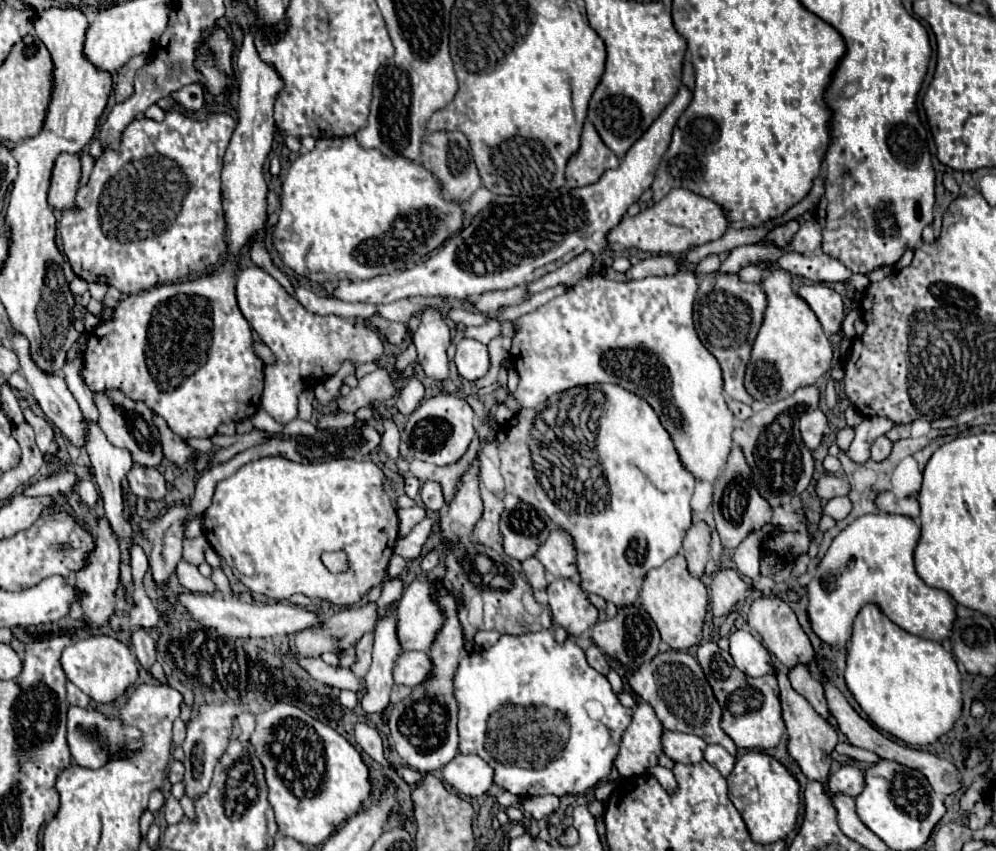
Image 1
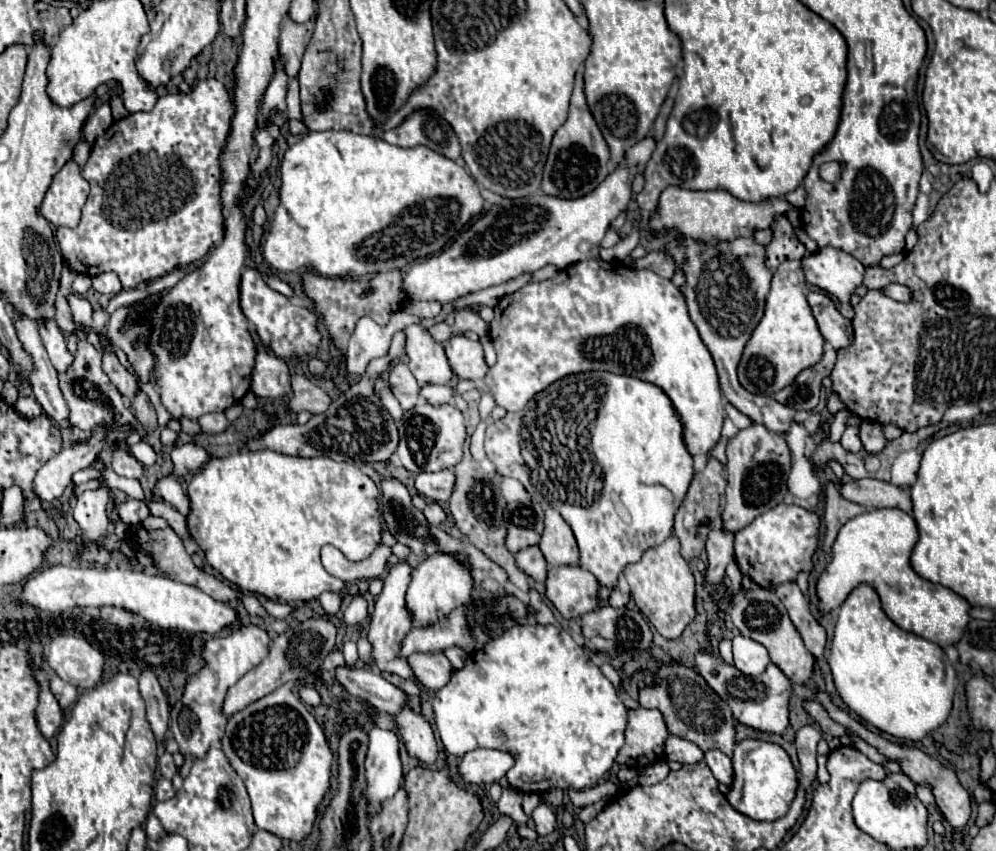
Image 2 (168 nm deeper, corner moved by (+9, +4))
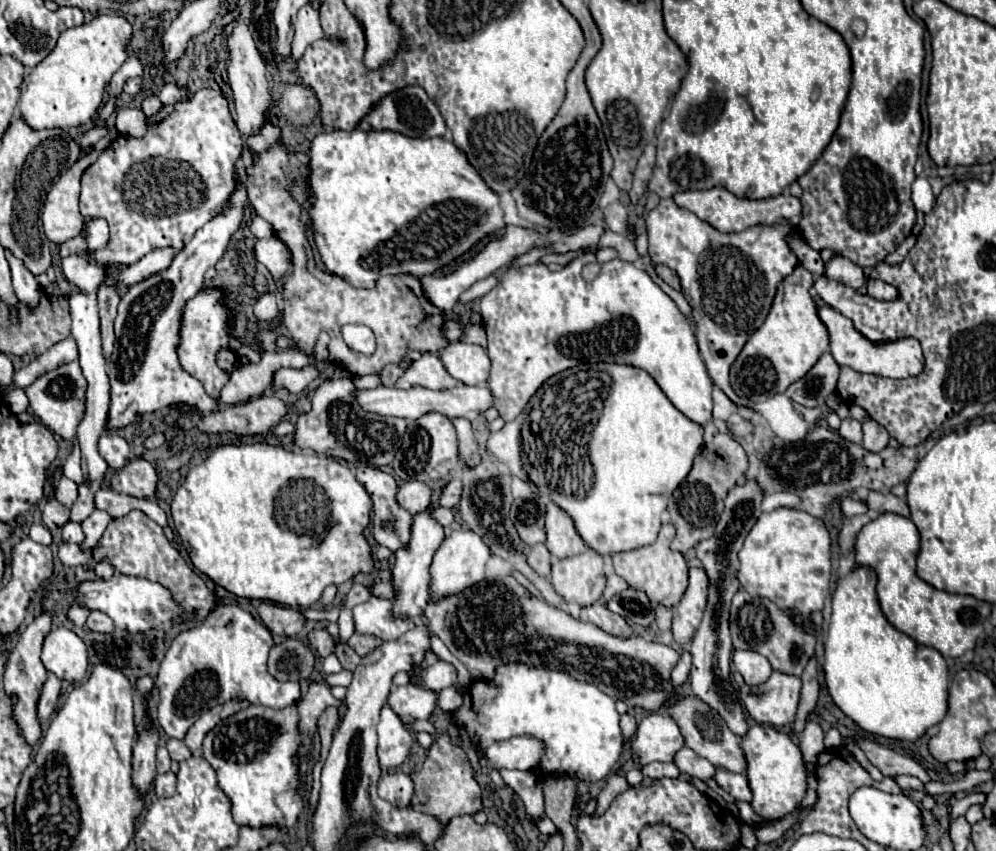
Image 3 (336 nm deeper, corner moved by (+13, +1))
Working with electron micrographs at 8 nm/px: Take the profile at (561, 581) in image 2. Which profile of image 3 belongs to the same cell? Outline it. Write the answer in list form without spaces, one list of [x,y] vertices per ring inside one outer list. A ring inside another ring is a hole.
[[[594,550],[552,562],[552,586],[566,600],[592,606],[604,592],[604,562]]]

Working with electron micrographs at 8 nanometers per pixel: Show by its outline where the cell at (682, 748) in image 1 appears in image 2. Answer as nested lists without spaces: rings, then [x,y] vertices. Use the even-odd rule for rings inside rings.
[[[670,737],[666,741],[666,759],[670,761],[680,761],[684,765],[692,765],[692,763],[700,763],[704,759],[704,751],[694,745],[692,741],[686,741],[686,739],[680,739],[680,737]]]

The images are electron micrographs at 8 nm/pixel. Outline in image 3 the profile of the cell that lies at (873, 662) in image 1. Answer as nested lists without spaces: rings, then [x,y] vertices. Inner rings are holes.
[[[856,568],[838,580],[832,596],[832,618],[824,642],[826,686],[836,706],[852,718],[862,730],[894,738],[918,740],[924,732],[946,716],[948,708],[948,666],[942,654],[930,646],[914,642],[904,632],[898,632],[882,614],[876,598],[876,574],[872,568]]]

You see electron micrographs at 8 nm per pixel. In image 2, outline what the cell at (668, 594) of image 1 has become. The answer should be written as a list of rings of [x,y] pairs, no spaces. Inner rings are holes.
[[[670,535],[662,545],[646,549],[638,563],[630,563],[624,569],[624,577],[630,585],[630,595],[656,627],[656,631],[666,639],[678,639],[686,625],[694,619],[694,575],[680,555],[680,545],[674,535]]]

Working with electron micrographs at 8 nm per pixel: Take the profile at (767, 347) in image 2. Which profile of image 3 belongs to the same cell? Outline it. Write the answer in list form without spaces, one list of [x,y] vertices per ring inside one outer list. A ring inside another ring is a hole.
[[[796,266],[794,272],[778,284],[764,324],[748,338],[746,346],[730,368],[730,384],[738,396],[748,398],[750,402],[764,402],[768,396],[784,392],[828,350],[828,330],[818,318],[816,304],[808,292],[812,284],[812,274],[802,266]]]

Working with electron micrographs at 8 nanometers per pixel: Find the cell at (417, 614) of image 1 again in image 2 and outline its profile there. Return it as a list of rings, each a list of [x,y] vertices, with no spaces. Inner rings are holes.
[[[436,553],[434,557],[426,557],[412,573],[412,581],[406,595],[406,605],[412,611],[412,617],[420,625],[430,625],[440,617],[446,617],[452,609],[468,603],[472,599],[474,579],[470,575],[470,565],[460,563],[450,553]]]

